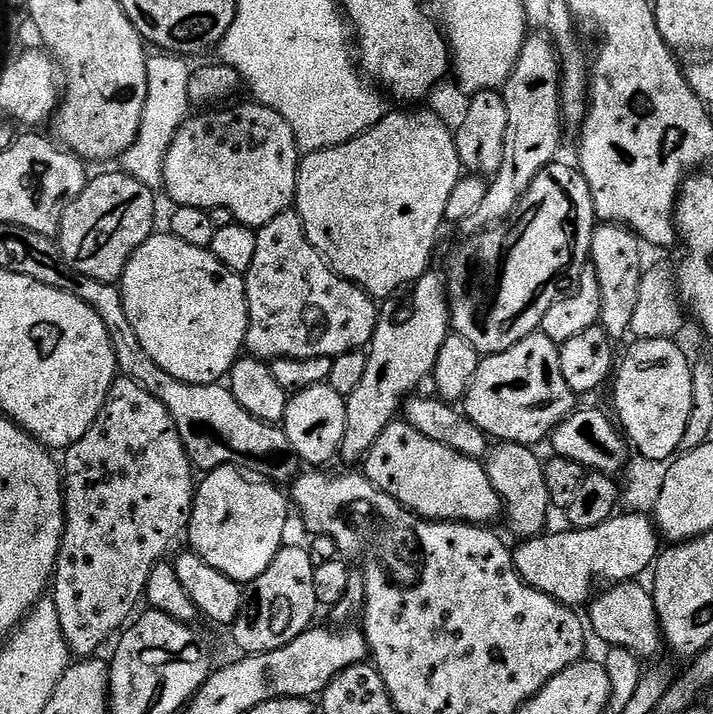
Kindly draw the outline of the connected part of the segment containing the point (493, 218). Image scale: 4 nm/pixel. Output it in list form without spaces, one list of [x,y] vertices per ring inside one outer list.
[[[544,34],[529,35],[524,41],[522,54],[518,54],[518,62],[502,89],[506,102],[506,147],[502,149],[502,166],[498,174],[491,177],[486,199],[477,212],[470,214],[467,227],[484,230],[507,221],[519,209],[521,198],[530,190],[530,182],[559,157],[556,155],[560,152],[566,124],[560,102],[562,56],[560,60],[555,47],[557,45]]]

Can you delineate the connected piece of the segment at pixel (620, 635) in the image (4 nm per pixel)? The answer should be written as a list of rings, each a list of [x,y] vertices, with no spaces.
[[[640,582],[614,584],[605,589],[601,596],[599,593],[591,601],[587,609],[591,631],[604,639],[611,647],[630,650],[644,662],[654,659],[660,651],[665,651],[664,631],[660,628],[658,610],[654,606],[651,591],[645,585],[643,588]]]

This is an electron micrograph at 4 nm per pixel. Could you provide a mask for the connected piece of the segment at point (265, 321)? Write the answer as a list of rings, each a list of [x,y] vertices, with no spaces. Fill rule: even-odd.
[[[289,210],[266,222],[266,226],[256,232],[256,241],[254,262],[250,262],[250,270],[244,276],[248,299],[248,333],[244,339],[247,355],[265,362],[282,358],[335,358],[371,345],[378,319],[377,301],[355,282],[335,272],[306,238],[302,218],[297,212]]]

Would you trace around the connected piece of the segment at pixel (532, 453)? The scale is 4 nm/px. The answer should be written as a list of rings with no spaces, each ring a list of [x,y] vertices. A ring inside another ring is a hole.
[[[497,443],[486,457],[486,467],[494,490],[500,495],[502,516],[508,519],[508,528],[521,541],[539,536],[549,527],[548,512],[552,508],[552,499],[546,486],[544,473],[545,461],[536,457],[537,449],[526,444]]]

